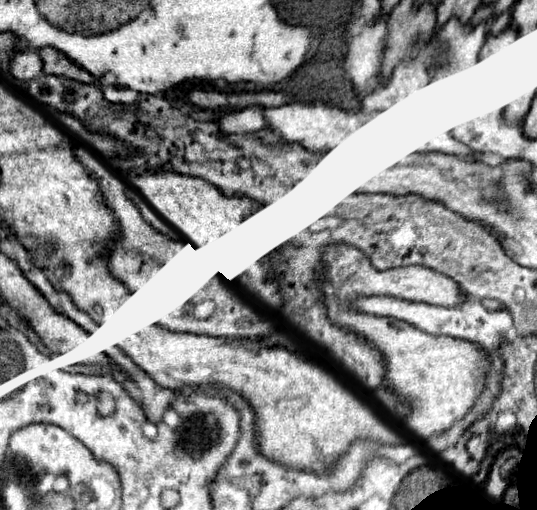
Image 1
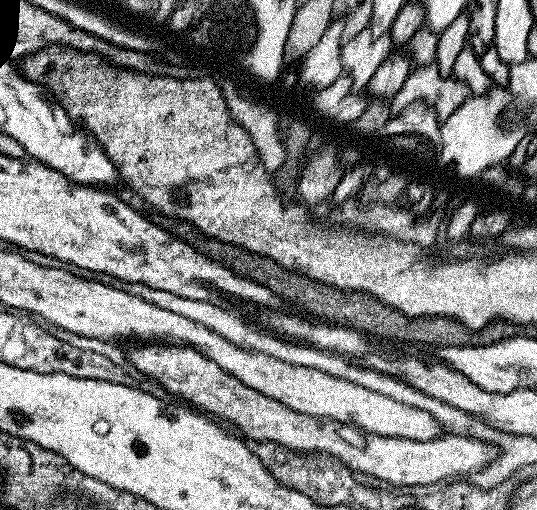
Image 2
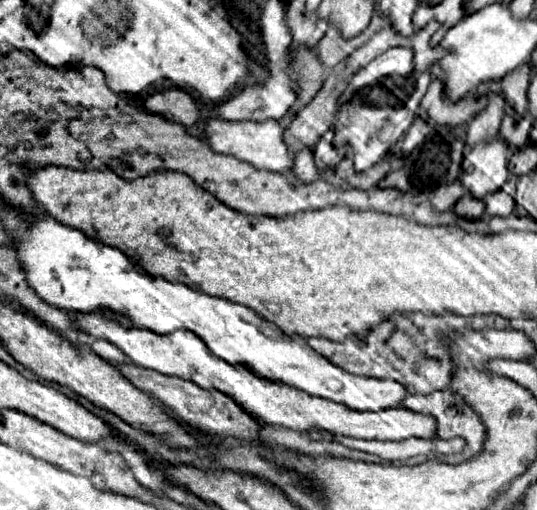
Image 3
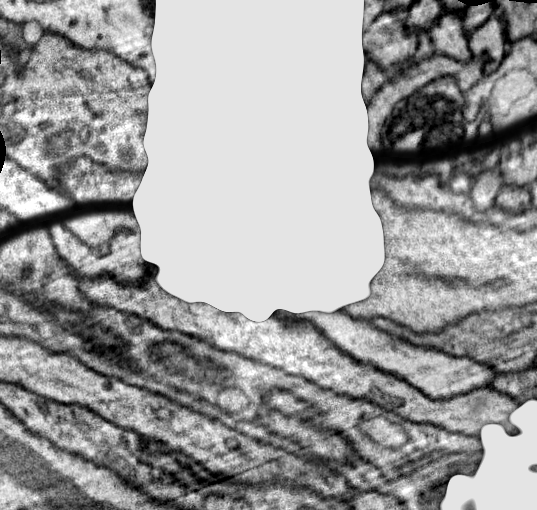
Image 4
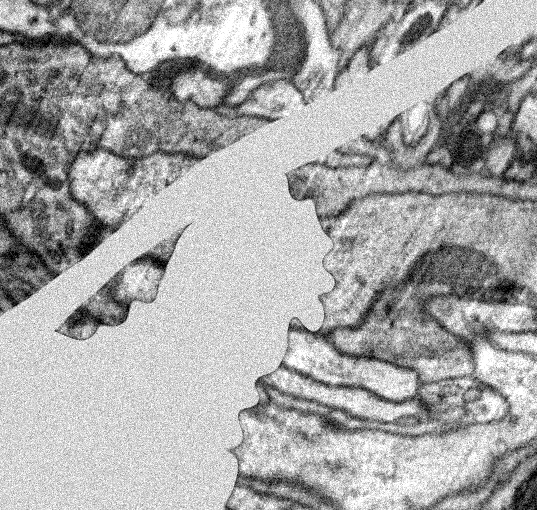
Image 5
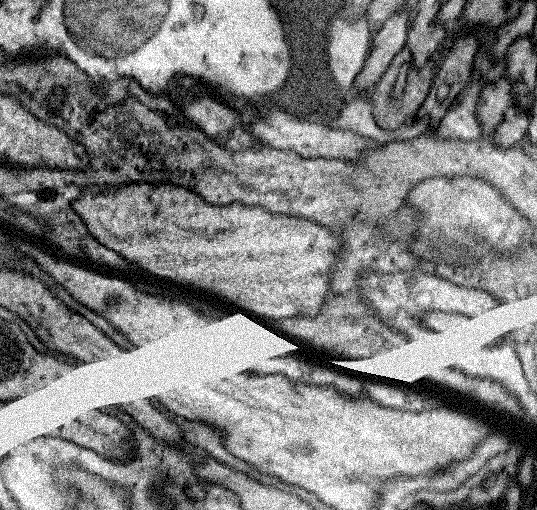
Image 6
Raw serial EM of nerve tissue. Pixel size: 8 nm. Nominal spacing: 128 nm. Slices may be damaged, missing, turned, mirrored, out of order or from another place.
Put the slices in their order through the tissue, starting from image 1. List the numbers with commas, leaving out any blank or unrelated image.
1, 6, 5, 3, 4, 2

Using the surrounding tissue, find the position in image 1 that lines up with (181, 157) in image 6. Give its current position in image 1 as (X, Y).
(164, 124)

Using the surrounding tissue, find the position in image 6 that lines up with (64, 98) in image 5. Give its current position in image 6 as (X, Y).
(61, 107)

